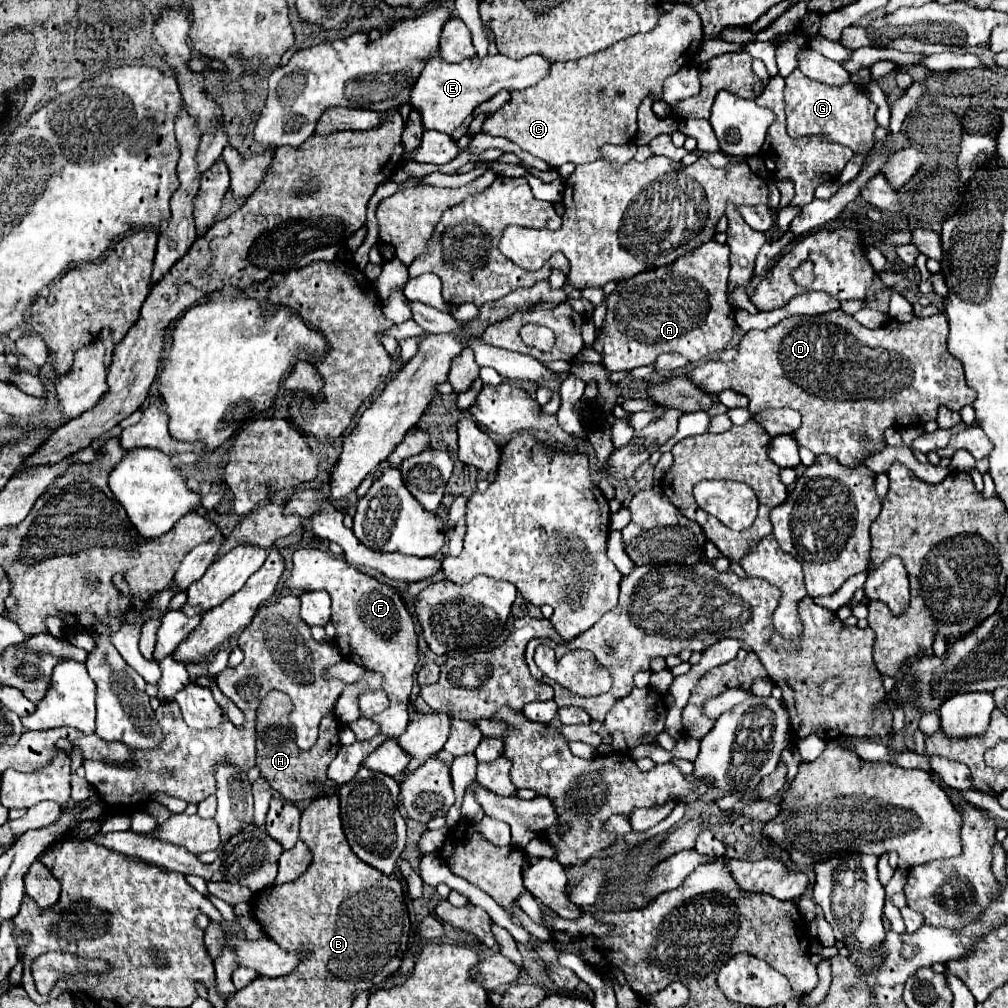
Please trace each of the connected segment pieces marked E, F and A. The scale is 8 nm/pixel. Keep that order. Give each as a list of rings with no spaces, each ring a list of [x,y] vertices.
[[[498,53],[484,57],[482,63],[476,63],[474,59],[448,63],[436,55],[426,61],[422,73],[418,75],[418,81],[414,81],[410,91],[410,105],[422,113],[422,123],[426,129],[452,133],[462,125],[466,117],[472,115],[472,111],[480,103],[492,99],[500,89],[510,91],[534,87],[542,77],[548,77],[550,65],[554,65],[554,61],[540,55],[528,55],[524,59],[514,61]]]
[[[298,549],[294,553],[294,569],[286,585],[298,591],[328,591],[332,599],[332,621],[336,623],[336,647],[346,661],[358,663],[360,667],[364,665],[366,669],[384,675],[384,691],[390,697],[390,707],[372,719],[380,725],[382,735],[402,735],[408,725],[406,703],[410,699],[414,671],[418,665],[418,637],[402,595],[394,587],[320,549]]]
[[[706,241],[670,265],[638,273],[638,277],[630,277],[630,281],[618,281],[616,291],[606,297],[606,319],[594,341],[594,351],[602,355],[602,365],[606,371],[632,371],[640,365],[652,365],[660,353],[680,353],[692,363],[724,351],[734,333],[732,307],[726,301],[726,283],[730,271],[728,255],[730,249],[726,243],[722,245],[718,241]]]

